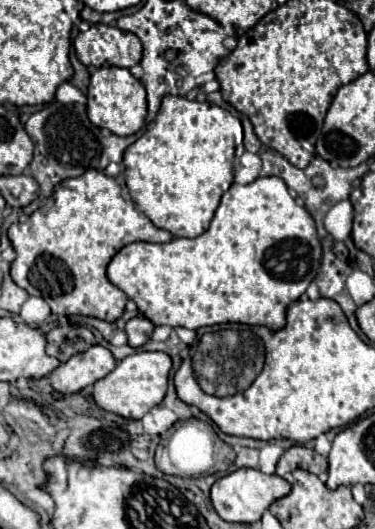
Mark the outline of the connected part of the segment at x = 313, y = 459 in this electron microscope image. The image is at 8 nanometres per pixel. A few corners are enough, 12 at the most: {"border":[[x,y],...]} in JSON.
{"border":[[292,445],[278,461],[276,475],[324,469],[314,449]]}

